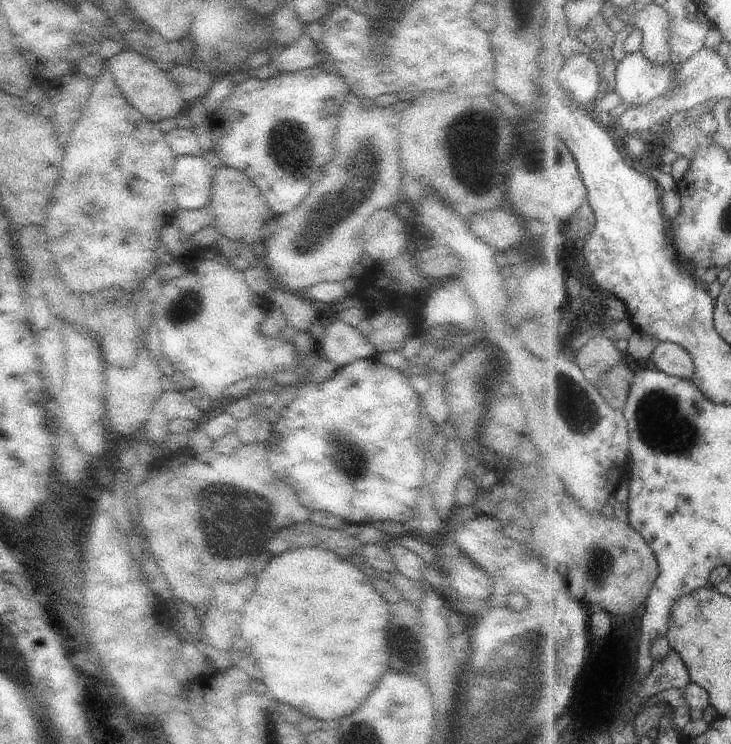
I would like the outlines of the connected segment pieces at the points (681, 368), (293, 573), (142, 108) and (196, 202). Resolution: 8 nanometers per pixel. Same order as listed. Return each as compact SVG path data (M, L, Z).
M661 341L651 359L658 369L668 374L685 379L692 379L695 376L695 358L680 344Z
M298 547L273 558L258 578L254 596L244 611L241 635L261 670L268 694L318 720L354 714L388 670L389 603L360 568L330 549Z
M125 45L123 51L109 60L109 69L116 86L126 100L148 120L159 123L165 118L174 118L181 110L188 109L180 87L151 58Z
M203 153L178 157L172 174L177 205L186 210L210 205L216 171Z

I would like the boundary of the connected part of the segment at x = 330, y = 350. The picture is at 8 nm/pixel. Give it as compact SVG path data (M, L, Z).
M340 319L328 328L322 342L322 352L339 369L360 359L374 359L378 353L369 337Z

